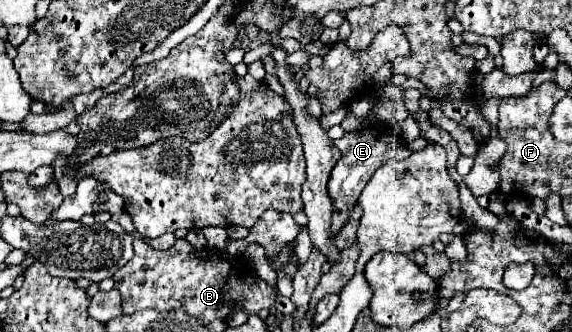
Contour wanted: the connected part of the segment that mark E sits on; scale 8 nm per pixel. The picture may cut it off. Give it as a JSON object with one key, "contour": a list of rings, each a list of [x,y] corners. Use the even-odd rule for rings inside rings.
{"contour":[[[366,125],[358,131],[348,131],[348,133],[344,133],[344,137],[340,137],[332,143],[342,153],[342,157],[334,165],[334,169],[330,173],[330,179],[328,179],[328,195],[330,195],[332,205],[334,205],[330,233],[334,237],[346,225],[346,221],[350,219],[350,215],[342,215],[342,213],[354,209],[354,205],[358,201],[358,195],[362,193],[364,185],[370,181],[372,173],[390,159],[406,159],[412,151],[408,149],[408,143],[400,135],[378,135],[376,125]]]}

